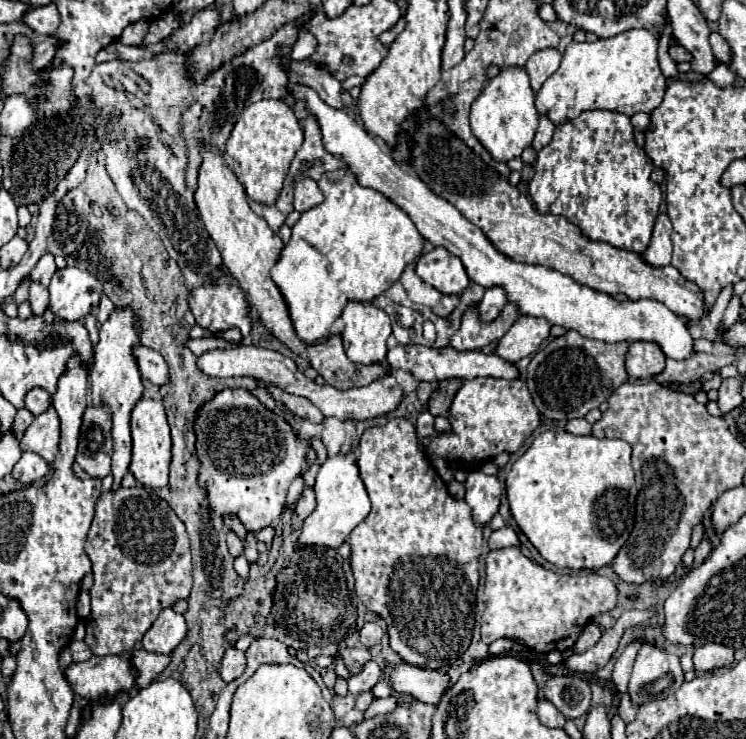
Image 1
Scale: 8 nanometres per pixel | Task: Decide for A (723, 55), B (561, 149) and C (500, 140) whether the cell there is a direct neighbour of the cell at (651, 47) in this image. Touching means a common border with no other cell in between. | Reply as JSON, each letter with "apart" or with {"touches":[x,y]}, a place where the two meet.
{"A":"apart","B":{"touches":[595,110]},"C":{"touches":[535,105]}}

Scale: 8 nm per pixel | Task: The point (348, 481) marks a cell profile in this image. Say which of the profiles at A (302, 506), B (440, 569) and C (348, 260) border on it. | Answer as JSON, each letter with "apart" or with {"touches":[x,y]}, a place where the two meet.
{"A":{"touches":[315,505]},"B":{"touches":[365,490]},"C":"apart"}

